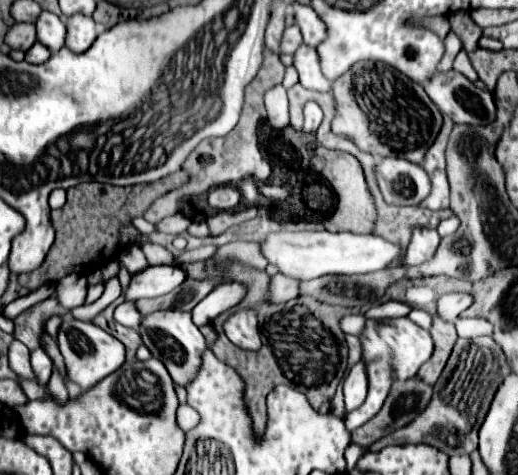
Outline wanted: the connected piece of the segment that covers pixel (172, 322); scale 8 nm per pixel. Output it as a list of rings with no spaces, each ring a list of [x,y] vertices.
[[[169,310],[169,312],[149,314],[149,318],[143,318],[141,322],[141,338],[143,344],[149,348],[149,352],[165,364],[177,386],[185,388],[189,382],[197,378],[203,364],[203,354],[207,350],[207,342],[199,332],[199,328],[191,322],[189,312]]]

